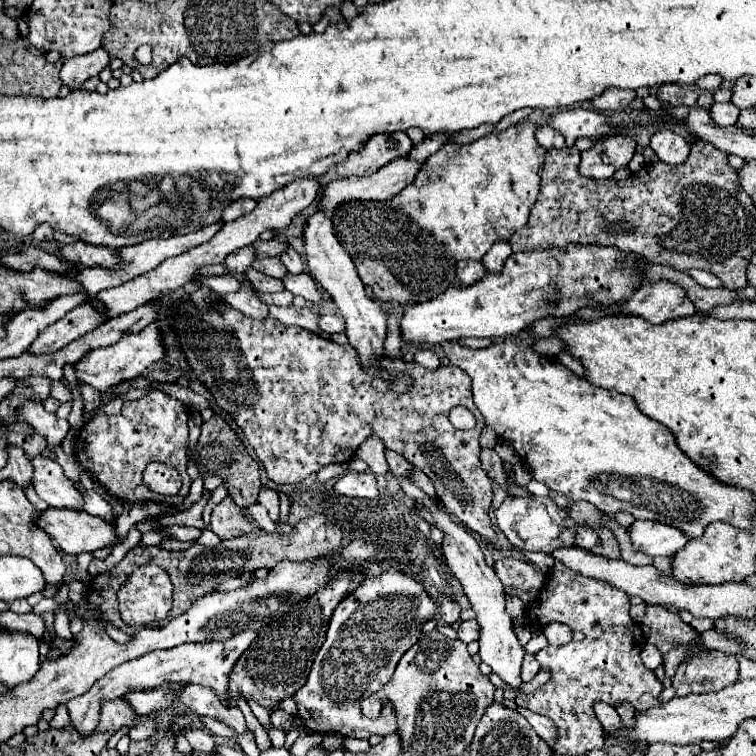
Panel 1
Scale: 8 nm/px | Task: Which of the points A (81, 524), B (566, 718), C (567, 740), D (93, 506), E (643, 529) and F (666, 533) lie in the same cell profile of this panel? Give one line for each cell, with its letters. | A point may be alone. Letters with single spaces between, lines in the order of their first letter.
A
B C
D
E F

